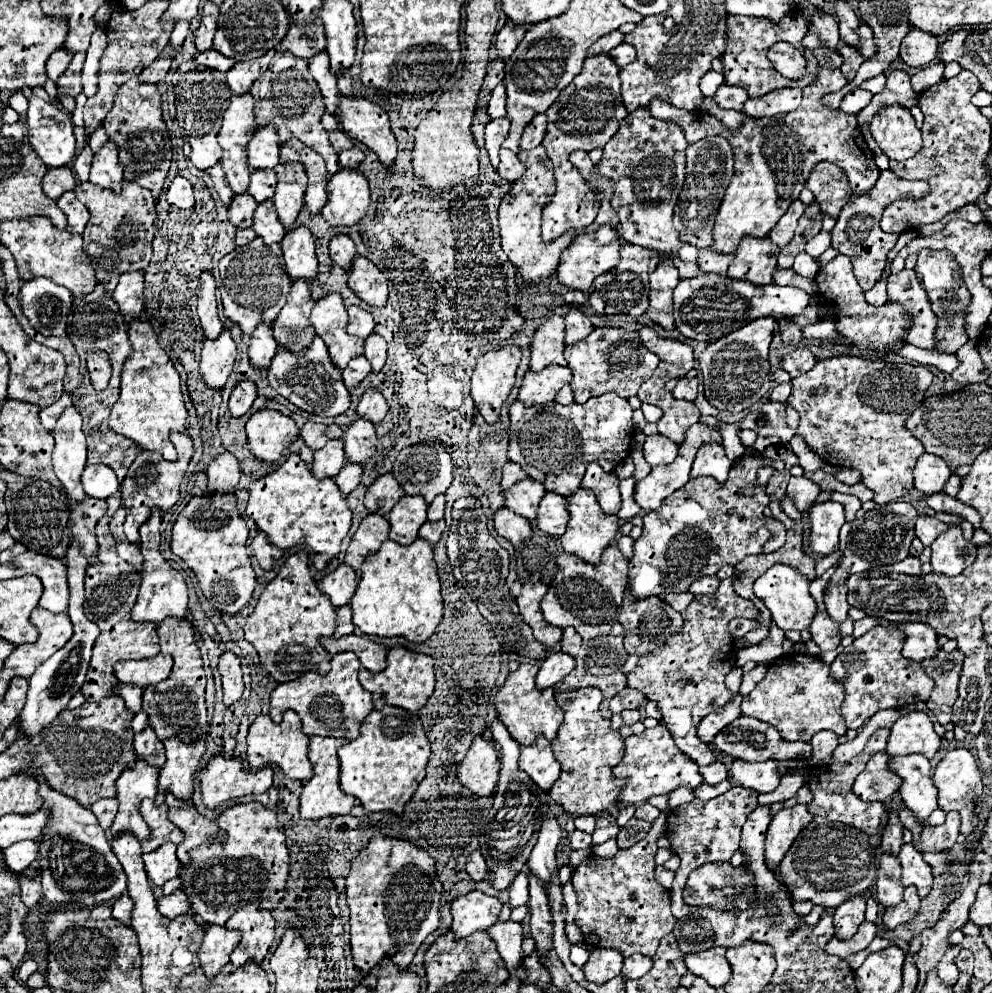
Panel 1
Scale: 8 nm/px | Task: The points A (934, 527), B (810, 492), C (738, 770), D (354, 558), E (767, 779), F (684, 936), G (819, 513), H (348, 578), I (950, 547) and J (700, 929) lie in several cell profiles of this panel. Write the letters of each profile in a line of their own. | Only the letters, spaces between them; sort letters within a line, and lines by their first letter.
A
B
C E
D
F J
G
H
I

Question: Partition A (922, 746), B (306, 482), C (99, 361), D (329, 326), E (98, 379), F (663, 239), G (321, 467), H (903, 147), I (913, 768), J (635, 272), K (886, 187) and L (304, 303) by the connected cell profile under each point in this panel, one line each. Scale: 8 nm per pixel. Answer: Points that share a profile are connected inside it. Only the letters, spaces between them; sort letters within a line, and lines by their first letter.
A
B
C E
D
F
G
H
I
J
K
L

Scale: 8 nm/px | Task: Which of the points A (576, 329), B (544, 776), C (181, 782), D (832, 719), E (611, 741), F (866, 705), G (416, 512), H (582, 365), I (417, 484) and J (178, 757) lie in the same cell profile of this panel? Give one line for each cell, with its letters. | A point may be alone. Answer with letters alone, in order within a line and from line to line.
A
B
C J
D
E
F
G
H
I

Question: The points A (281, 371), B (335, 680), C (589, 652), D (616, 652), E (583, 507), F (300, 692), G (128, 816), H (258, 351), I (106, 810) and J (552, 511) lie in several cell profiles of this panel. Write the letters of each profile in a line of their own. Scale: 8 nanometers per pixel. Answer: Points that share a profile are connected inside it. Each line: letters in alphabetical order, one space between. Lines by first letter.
A
B F
C D
E
G
H
I
J

